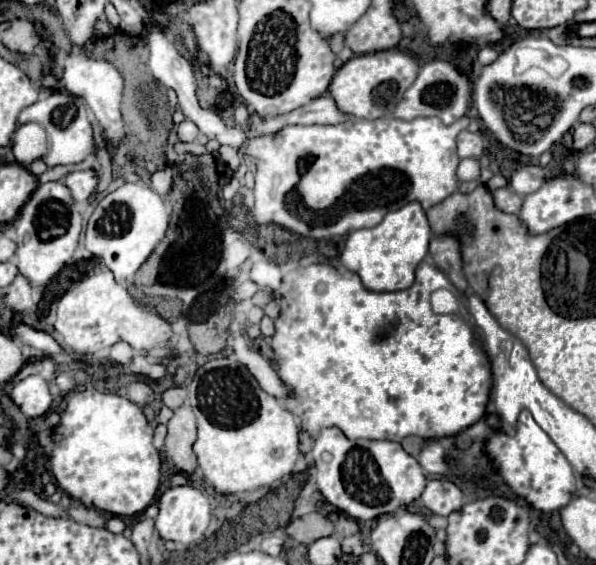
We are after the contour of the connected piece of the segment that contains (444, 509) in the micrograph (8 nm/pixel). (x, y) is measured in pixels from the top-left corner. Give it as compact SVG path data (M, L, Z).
M430 480L420 496L422 506L438 516L450 516L452 512L460 512L464 506L462 492L448 480Z

